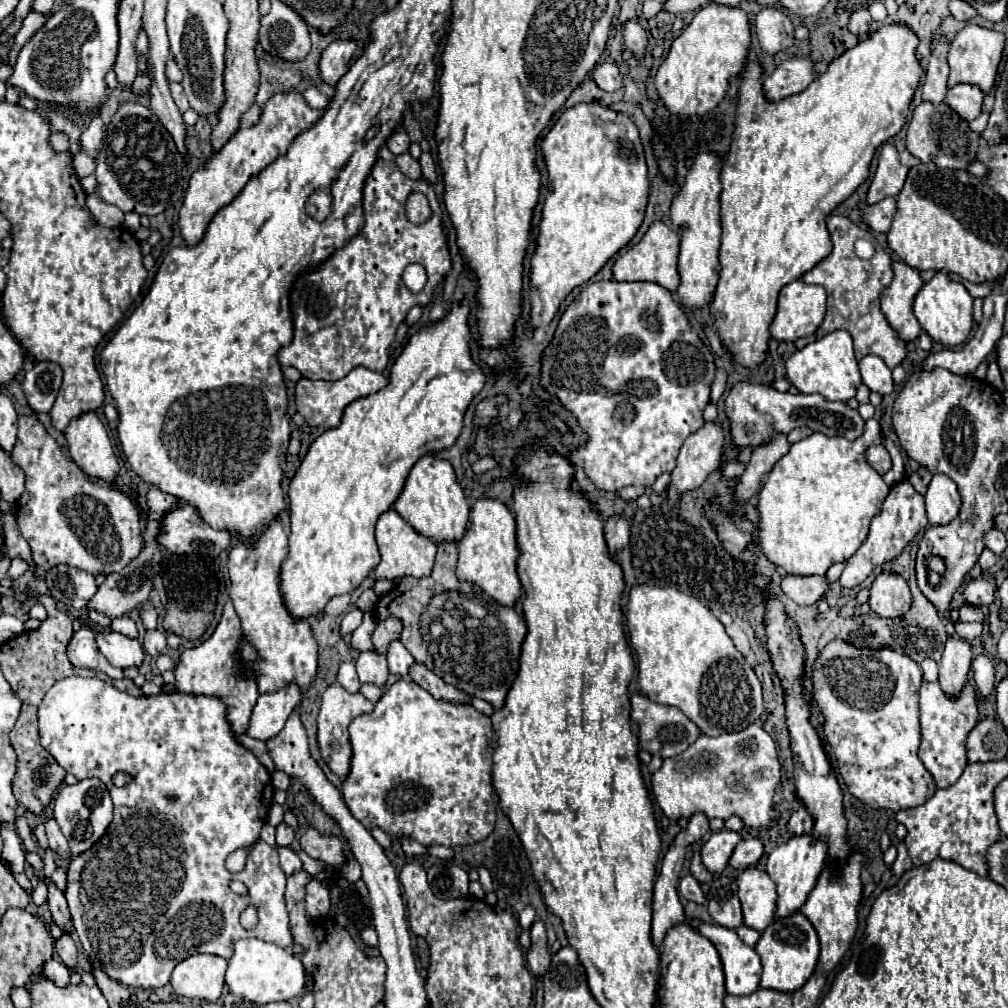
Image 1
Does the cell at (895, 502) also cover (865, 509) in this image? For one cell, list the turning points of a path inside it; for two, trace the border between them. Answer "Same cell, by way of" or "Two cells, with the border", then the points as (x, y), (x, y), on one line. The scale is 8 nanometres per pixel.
Two cells, with the border (846, 561), (857, 552), (861, 544), (867, 539), (871, 518), (881, 511), (881, 506), (889, 495), (890, 488)

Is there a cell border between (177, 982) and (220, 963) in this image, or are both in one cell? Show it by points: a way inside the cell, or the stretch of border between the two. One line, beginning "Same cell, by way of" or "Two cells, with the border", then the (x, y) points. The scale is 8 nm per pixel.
Same cell, by way of (212, 975)

